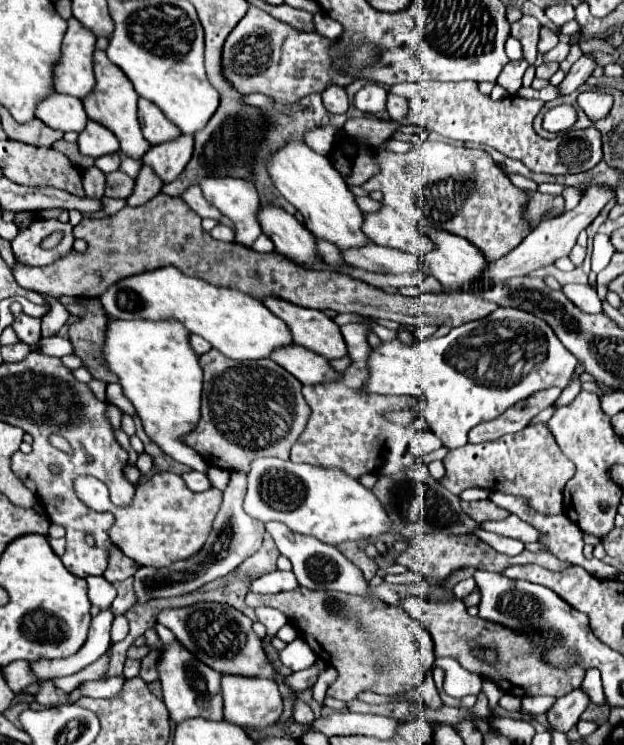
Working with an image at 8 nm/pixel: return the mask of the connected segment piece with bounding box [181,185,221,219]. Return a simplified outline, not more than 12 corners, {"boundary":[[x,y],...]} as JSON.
{"boundary":[[191,185],[181,199],[199,215],[219,219],[217,207],[205,201],[199,185]]}

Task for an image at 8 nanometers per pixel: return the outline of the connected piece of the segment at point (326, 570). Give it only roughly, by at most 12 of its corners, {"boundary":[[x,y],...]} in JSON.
{"boundary":[[267,521],[301,587],[375,599],[333,545]]}

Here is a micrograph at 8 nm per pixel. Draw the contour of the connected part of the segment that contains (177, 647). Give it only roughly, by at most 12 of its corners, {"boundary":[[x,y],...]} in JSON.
{"boundary":[[179,641],[159,649],[169,717],[223,719],[221,673]]}

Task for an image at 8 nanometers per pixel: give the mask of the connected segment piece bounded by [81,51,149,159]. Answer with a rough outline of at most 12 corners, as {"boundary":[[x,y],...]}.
{"boundary":[[95,51],[95,89],[81,103],[121,151],[149,151],[131,81]]}

